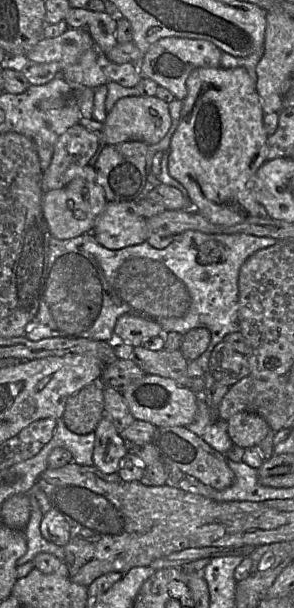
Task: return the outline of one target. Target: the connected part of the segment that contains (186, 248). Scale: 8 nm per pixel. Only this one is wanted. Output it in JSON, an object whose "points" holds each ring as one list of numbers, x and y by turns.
{"points":[[188,230,178,235,166,248,153,248,147,241,134,246,125,247,118,250,109,250,100,245,92,233,80,235,78,237,66,240,60,240,51,237,49,243,49,259,47,264,47,276,42,296,40,300,39,311,36,317,26,326,25,335,29,340,39,341,45,338,65,337,65,338,84,338,102,341,115,341,114,328,118,318,124,314,141,317,147,320,155,321,162,327,164,333,177,332,183,336,194,328,207,328,211,333,210,343,203,354,197,358,197,363,203,367,205,373,209,373,209,359,215,346,219,344,225,336,230,333,240,331,238,320,238,277,242,264,255,252,276,244,278,240,269,237,259,237,245,233,235,234,216,234,209,235,195,230]]}

